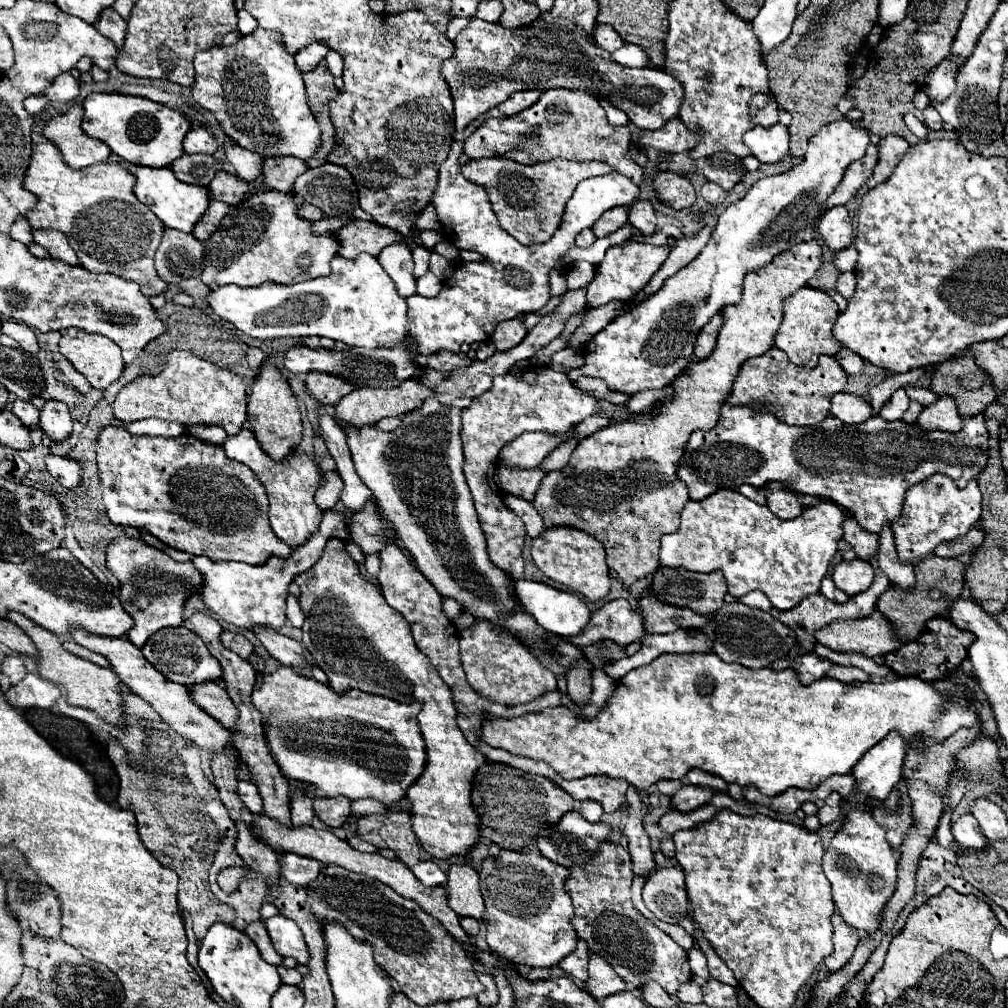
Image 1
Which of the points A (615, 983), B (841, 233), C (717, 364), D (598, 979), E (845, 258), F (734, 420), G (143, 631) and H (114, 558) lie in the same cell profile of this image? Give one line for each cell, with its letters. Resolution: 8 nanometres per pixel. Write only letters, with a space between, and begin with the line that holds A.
A D
B
C
E
F
G H

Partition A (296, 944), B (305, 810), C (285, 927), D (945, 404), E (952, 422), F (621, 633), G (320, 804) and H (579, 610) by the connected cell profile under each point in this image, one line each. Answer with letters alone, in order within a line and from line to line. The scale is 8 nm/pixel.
A C
B
D E
F
G
H

